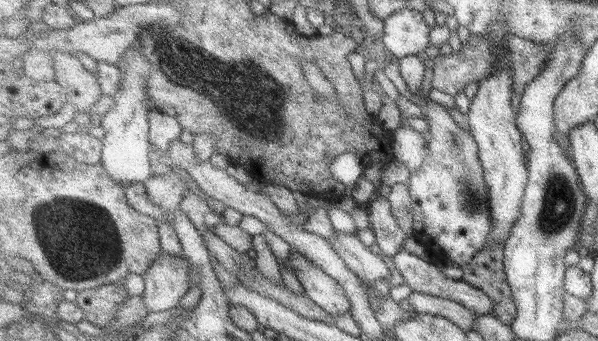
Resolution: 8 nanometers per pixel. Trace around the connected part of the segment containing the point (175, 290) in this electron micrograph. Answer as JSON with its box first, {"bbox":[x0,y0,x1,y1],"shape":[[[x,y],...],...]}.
{"bbox":[143,253,191,312],"shape":[[[162,253],[146,271],[143,296],[149,312],[179,307],[182,296],[190,290],[191,273],[177,255]]]}

